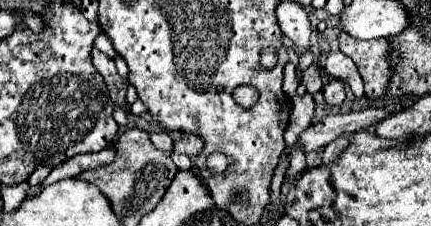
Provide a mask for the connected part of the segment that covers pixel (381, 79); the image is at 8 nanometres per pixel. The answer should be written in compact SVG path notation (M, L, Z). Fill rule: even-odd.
M340 34L340 52L350 56L358 66L358 72L364 80L364 92L368 100L376 100L384 96L386 82L390 80L390 64L388 64L388 40L368 40L360 42L350 38L348 34Z

